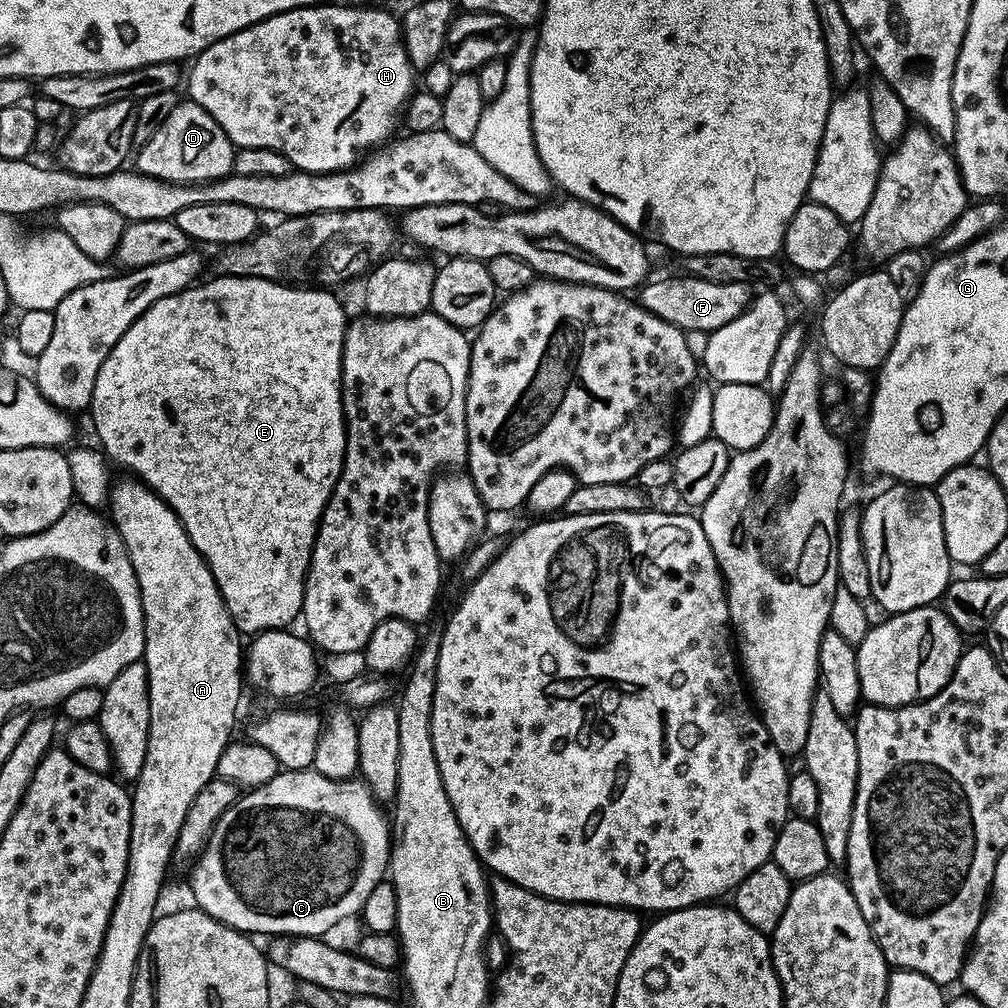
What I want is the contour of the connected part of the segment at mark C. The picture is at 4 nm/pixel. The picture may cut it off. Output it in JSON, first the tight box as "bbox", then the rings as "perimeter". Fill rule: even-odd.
{"bbox":[191,770,390,938],"perimeter":[[[280,770],[274,778],[270,778],[270,782],[266,782],[261,786],[261,788],[253,788],[251,790],[245,791],[243,795],[235,800],[235,802],[230,805],[225,812],[222,814],[222,818],[218,818],[218,822],[214,826],[214,830],[210,834],[207,844],[205,844],[204,849],[201,850],[198,859],[191,865],[192,868],[192,896],[194,899],[195,907],[199,908],[200,911],[210,914],[218,922],[222,922],[226,926],[238,929],[239,932],[245,934],[256,934],[252,932],[265,932],[268,938],[275,938],[278,936],[315,936],[317,938],[323,937],[324,932],[331,930],[335,924],[340,924],[343,920],[348,920],[351,916],[359,917],[364,911],[364,903],[366,898],[370,898],[370,890],[374,890],[374,886],[378,886],[386,876],[386,873],[390,868],[390,820],[386,815],[383,816],[380,813],[381,805],[378,803],[375,796],[368,789],[368,785],[364,783],[363,779],[353,778],[351,780],[331,780],[326,778],[322,774],[318,774],[314,770]]]}

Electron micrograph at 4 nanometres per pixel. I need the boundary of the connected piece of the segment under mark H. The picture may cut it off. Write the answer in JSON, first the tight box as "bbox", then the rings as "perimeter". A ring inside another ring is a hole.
{"bbox":[186,3,414,172],"perimeter":[[[313,3],[310,8],[292,8],[289,12],[280,12],[277,16],[266,18],[248,28],[238,30],[218,42],[214,42],[205,52],[191,61],[192,69],[186,72],[186,88],[191,103],[202,106],[224,133],[230,137],[237,149],[265,148],[282,154],[292,163],[293,169],[302,172],[342,172],[352,167],[365,154],[389,143],[393,139],[392,131],[402,120],[402,109],[407,105],[413,91],[412,76],[414,69],[406,54],[404,33],[400,30],[400,20],[380,8],[343,8],[340,4]]]}

